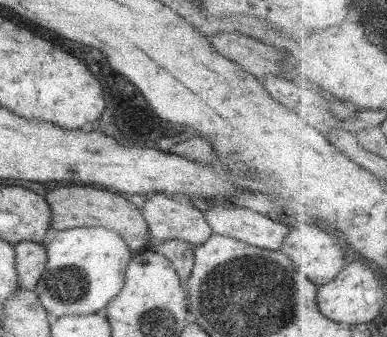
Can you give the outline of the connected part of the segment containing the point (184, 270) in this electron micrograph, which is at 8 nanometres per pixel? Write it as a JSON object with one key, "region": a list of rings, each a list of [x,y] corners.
{"region":[[[170,240],[153,247],[153,249],[170,260],[178,273],[182,288],[188,292],[187,282],[192,274],[195,260],[194,245],[186,243],[184,240]]]}

